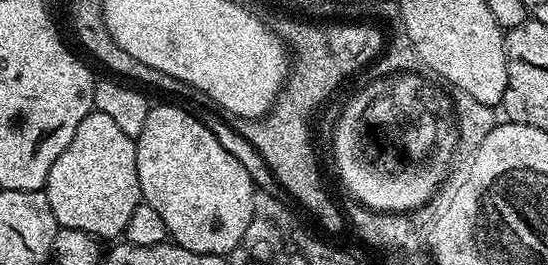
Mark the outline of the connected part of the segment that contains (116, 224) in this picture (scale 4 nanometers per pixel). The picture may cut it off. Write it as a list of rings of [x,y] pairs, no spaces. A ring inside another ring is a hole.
[[[92,111],[85,115],[85,119],[81,119],[81,123],[77,123],[77,131],[73,134],[69,147],[65,147],[65,151],[57,155],[57,163],[49,167],[45,192],[55,222],[62,228],[85,231],[100,239],[122,238],[129,227],[129,219],[133,216],[133,211],[137,211],[143,195],[141,183],[137,179],[135,141],[129,135],[125,135],[125,131],[121,131],[121,127],[117,127],[117,123],[109,119],[109,115]]]

